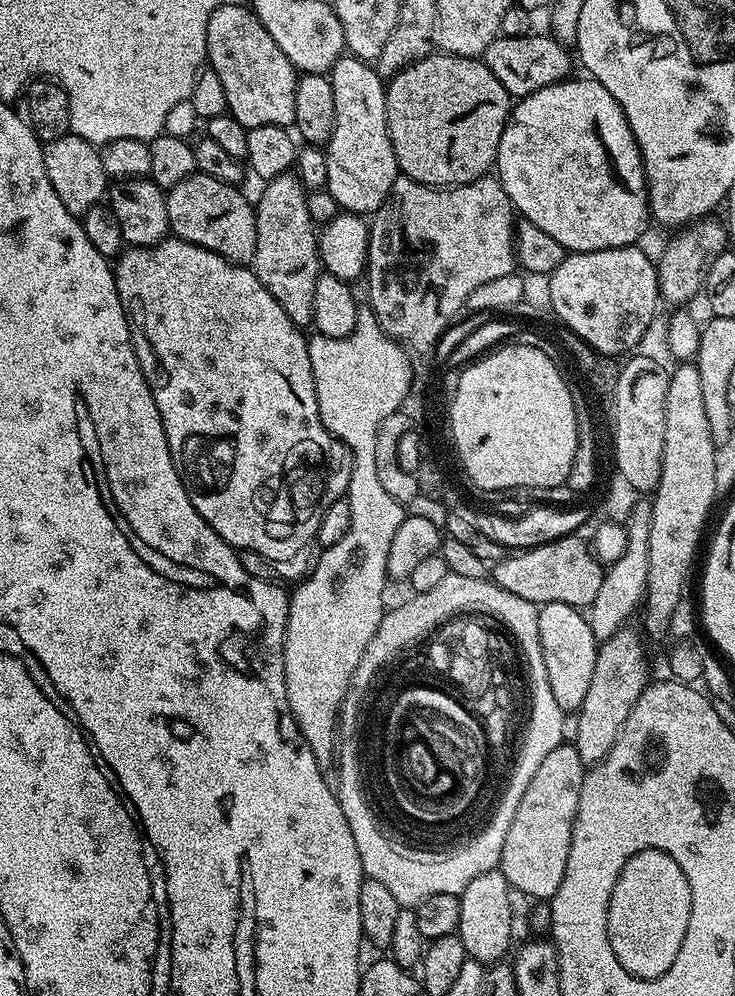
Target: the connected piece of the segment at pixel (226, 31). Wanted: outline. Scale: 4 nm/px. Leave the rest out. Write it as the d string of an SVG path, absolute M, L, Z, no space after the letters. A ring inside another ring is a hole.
M221 2L210 14L207 63L226 89L228 112L244 128L295 125L296 67L278 50L278 42L266 34L266 26L258 22L251 7Z

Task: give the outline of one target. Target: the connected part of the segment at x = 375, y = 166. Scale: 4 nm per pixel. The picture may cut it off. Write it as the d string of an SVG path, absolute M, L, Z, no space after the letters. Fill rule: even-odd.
M351 54L340 57L332 68L330 79L334 86L334 134L330 134L324 157L326 158L327 191L334 194L341 209L348 214L374 214L388 200L398 175L394 150L386 126L385 81L367 60Z

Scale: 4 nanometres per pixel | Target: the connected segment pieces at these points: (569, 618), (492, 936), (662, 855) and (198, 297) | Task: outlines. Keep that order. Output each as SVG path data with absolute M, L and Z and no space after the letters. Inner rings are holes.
M562 602L539 605L538 634L542 646L542 658L546 662L546 678L550 678L550 691L565 714L575 713L590 690L590 678L594 674L597 640L588 625L588 617L581 609L571 608Z
M499 870L478 874L478 878L474 878L474 882L470 882L470 886L466 886L466 890L460 893L462 915L458 918L458 935L468 959L491 966L501 963L507 957L504 955L507 954L508 947L509 952L513 947L512 896L514 897L514 889Z
M657 848L632 855L614 884L607 907L607 937L619 965L640 980L661 977L682 948L690 903L690 884L674 858Z
M165 238L149 248L129 247L115 261L114 271L118 298L132 331L136 357L148 385L152 387L154 402L166 430L166 442L170 446L172 461L190 502L194 502L194 510L198 510L204 521L232 548L258 550L258 554L262 554L269 562L294 559L308 543L311 545L315 541L322 514L326 514L330 502L341 499L347 493L352 473L352 451L339 438L330 435L320 417L305 333L297 324L290 322L286 310L282 310L274 294L270 294L270 290L258 282L251 267L230 262L216 252L185 240Z

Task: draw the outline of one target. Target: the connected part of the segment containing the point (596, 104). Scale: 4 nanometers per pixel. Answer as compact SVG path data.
M591 78L576 79L560 80L556 84L546 86L534 94L515 101L512 114L508 117L506 126L502 130L502 142L498 142L494 172L500 185L506 190L513 209L523 219L529 220L534 226L538 226L539 229L550 234L569 253L593 252L594 250L606 250L607 248L627 248L635 245L639 241L636 239L647 230L648 224L650 225L648 183L644 177L644 163L640 157L640 147L636 145L636 139L630 130L626 114L621 110L618 101L612 97L610 90L606 90L606 86L602 86L597 80Z

